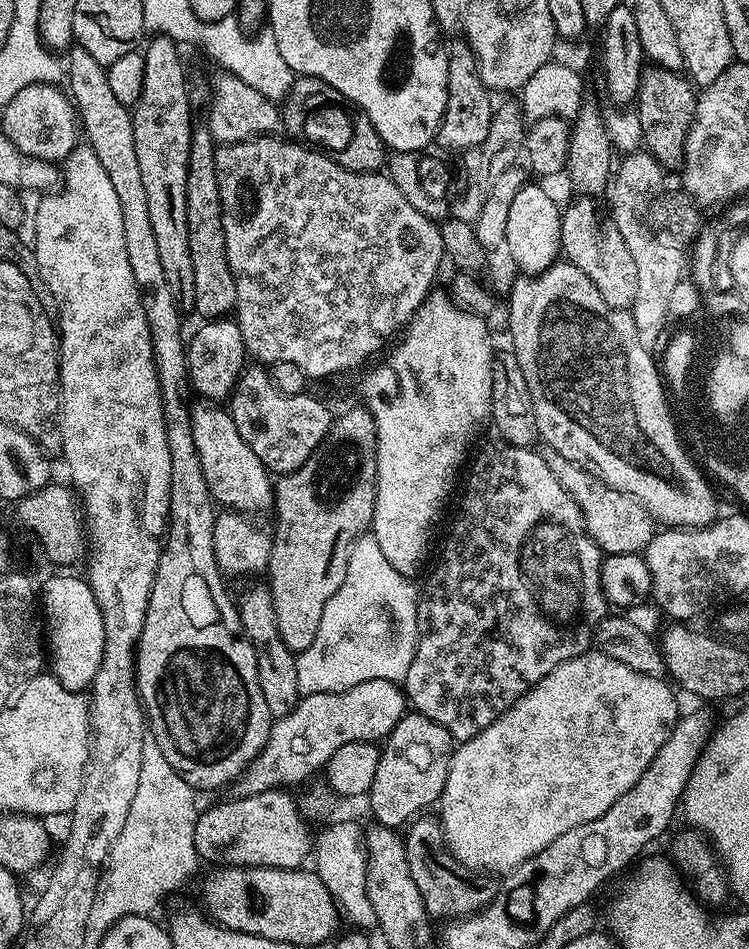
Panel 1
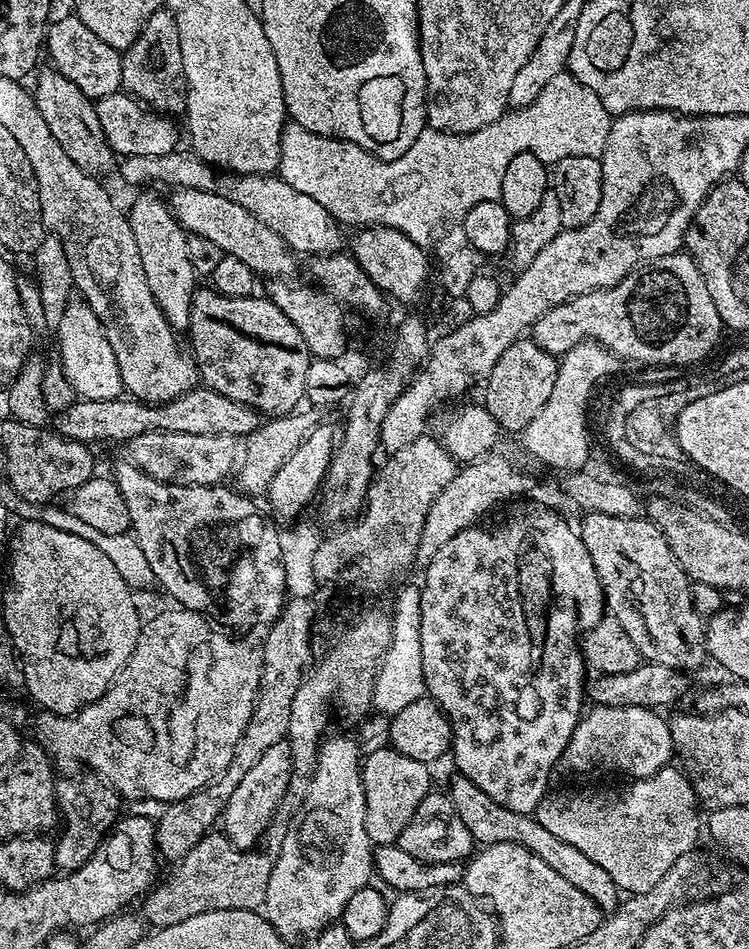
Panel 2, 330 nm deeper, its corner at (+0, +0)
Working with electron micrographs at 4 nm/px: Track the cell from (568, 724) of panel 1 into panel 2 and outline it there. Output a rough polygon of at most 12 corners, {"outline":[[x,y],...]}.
{"outline":[[596,704],[576,744],[588,764],[632,780],[669,767],[655,707]]}

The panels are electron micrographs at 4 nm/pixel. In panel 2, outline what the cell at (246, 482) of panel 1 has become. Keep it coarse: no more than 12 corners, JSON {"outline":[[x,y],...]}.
{"outline":[[144,192],[127,213],[150,292],[177,330],[198,277],[169,201]]}

